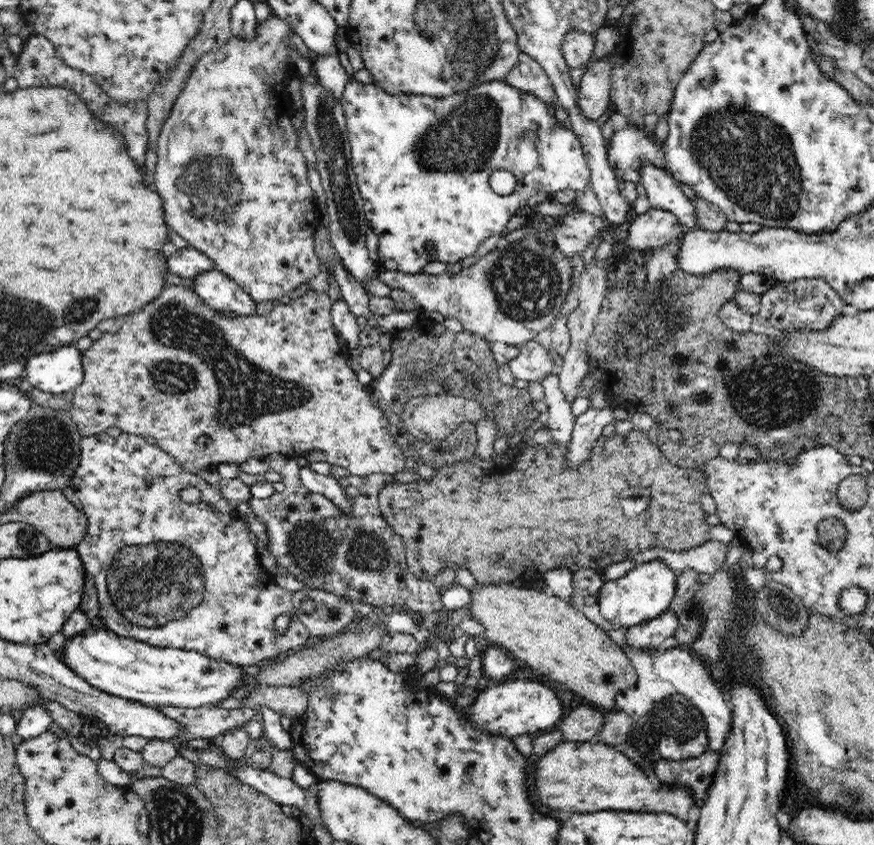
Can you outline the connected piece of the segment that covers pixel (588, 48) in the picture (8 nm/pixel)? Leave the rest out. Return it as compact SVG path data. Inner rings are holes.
M570 31L564 36L562 55L568 67L582 68L591 60L597 39L596 34Z

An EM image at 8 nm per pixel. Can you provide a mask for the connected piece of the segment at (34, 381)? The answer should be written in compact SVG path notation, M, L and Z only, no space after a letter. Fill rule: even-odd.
M75 344L32 355L25 368L28 382L48 394L73 391L83 383L82 356Z

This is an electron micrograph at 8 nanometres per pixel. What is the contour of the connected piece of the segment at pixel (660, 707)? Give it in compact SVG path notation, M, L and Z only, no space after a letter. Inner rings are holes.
M680 693L654 701L648 712L634 722L622 751L632 763L635 763L649 777L654 776L652 763L659 758L681 761L696 758L708 750L708 733L705 720L698 708Z

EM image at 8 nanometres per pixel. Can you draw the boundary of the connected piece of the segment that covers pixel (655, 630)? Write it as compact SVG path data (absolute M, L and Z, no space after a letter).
M667 610L652 620L630 627L624 636L624 643L630 647L626 650L642 652L647 649L656 649L658 646L662 647L668 638L674 636L678 627L678 614Z

